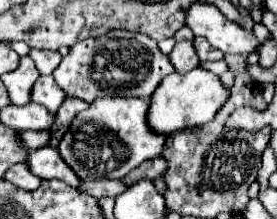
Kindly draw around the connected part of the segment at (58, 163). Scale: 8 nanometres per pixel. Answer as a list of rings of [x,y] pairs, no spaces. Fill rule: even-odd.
[[[41,147],[29,153],[29,169],[41,179],[61,179],[71,187],[81,187],[81,179],[69,165],[61,159],[55,147]]]

